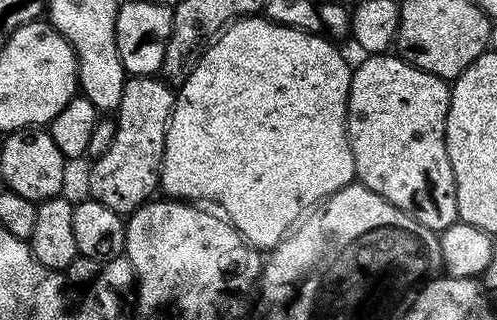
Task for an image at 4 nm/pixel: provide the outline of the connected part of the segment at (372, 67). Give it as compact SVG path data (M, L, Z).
M369 54L364 57L365 61L361 65L352 69L349 77L349 97L347 98L347 114L345 115L345 125L349 131L349 145L351 154L355 158L355 166L352 171L356 179L363 185L380 195L395 207L412 213L425 225L435 224L438 218L451 220L456 217L455 209L455 178L451 174L451 162L447 158L447 146L445 145L445 123L447 122L447 110L449 109L449 89L450 85L444 80L440 80L435 74L419 70L411 66L396 54Z

